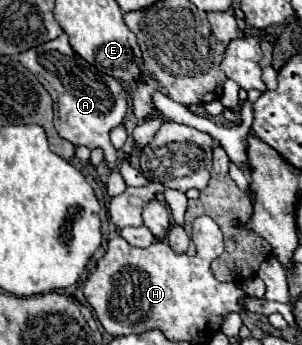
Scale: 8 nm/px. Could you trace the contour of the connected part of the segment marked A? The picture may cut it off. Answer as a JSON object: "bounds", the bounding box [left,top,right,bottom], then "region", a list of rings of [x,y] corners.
{"bounds":[20,34,128,168],"region":[[[66,34],[22,52],[20,62],[34,76],[44,78],[48,86],[56,90],[58,94],[58,120],[56,120],[58,134],[76,146],[84,144],[88,148],[102,148],[108,166],[114,168],[118,164],[118,154],[108,134],[114,126],[122,124],[126,106],[128,106],[126,92],[120,86],[120,82],[108,74],[98,72],[80,56],[76,64],[76,52],[72,50]]]}

